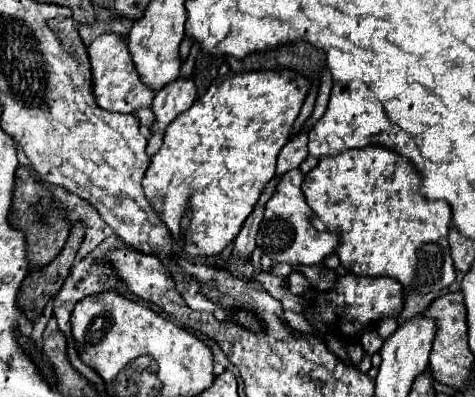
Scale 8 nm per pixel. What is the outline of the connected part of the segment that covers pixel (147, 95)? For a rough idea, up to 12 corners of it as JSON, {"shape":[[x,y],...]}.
{"shape":[[123,35],[87,47],[101,107],[133,113],[155,91],[141,81]]}

